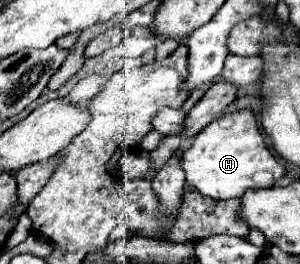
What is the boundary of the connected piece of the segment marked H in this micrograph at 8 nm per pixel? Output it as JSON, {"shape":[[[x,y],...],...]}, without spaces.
{"shape":[[[250,109],[226,113],[208,123],[194,137],[194,143],[182,153],[180,161],[186,173],[186,185],[200,191],[200,195],[212,199],[242,197],[248,189],[272,187],[272,183],[284,177],[282,165],[264,145],[256,115]]]}

